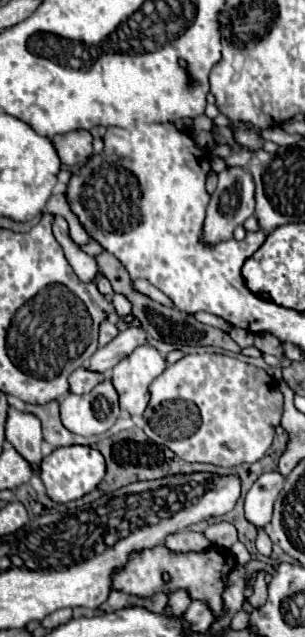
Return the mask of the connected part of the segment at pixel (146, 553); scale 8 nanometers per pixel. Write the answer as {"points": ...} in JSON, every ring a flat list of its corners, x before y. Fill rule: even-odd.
{"points":[[156,545,154,549,142,549,142,553,130,553,126,565,122,569,114,569,112,573,112,591,122,591,128,595,136,595,142,599,154,597,156,593,174,593,178,589,186,589,192,601,206,601,214,617,218,617,224,609,222,593,228,587,228,577,236,567,236,559,232,553,222,551,224,547,212,545,202,553,174,553,166,549,166,545],[162,573,170,575,170,581,162,579]]}

